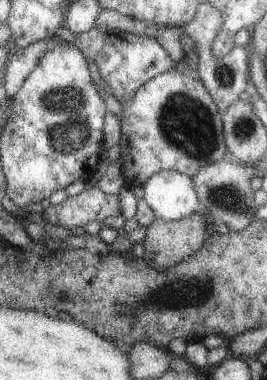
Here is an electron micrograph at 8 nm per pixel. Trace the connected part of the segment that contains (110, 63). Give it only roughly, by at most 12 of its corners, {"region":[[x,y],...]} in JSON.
{"region":[[93,25],[73,45],[121,105],[175,61],[157,37]]}

